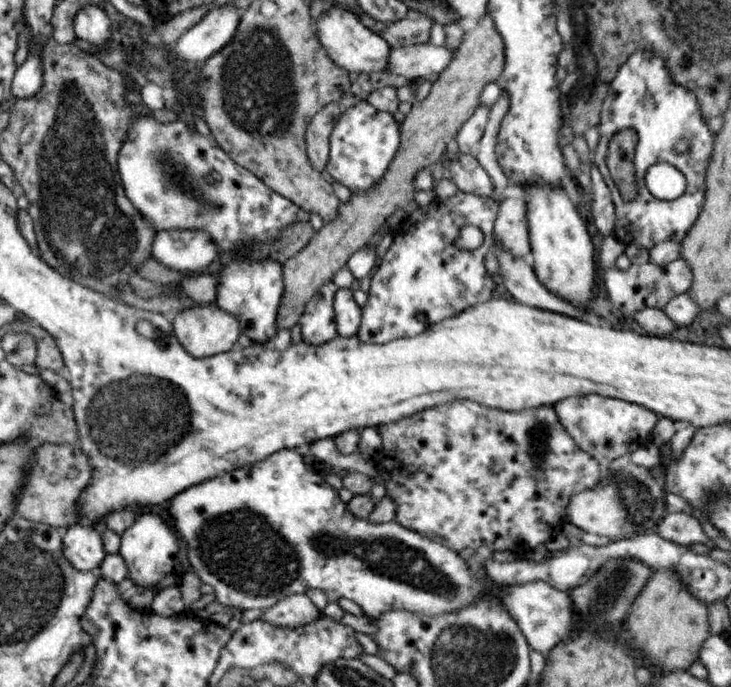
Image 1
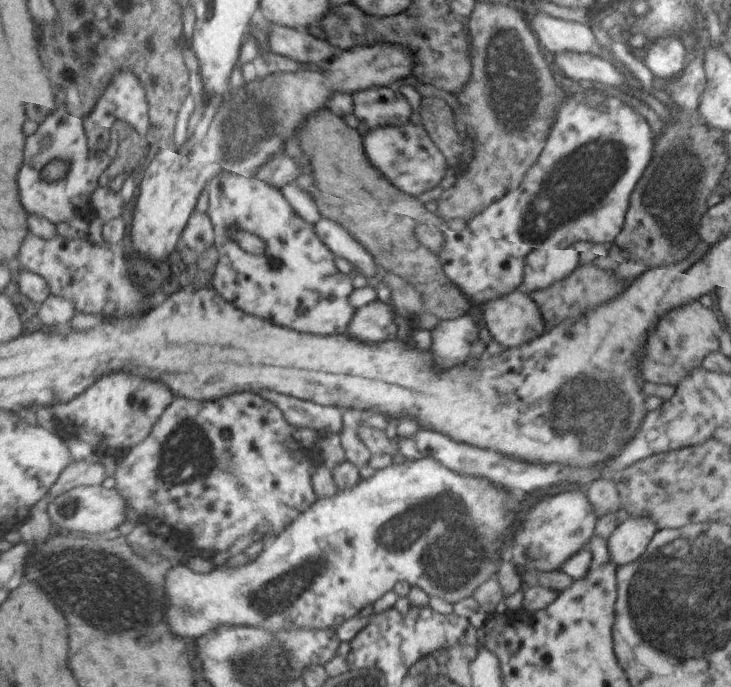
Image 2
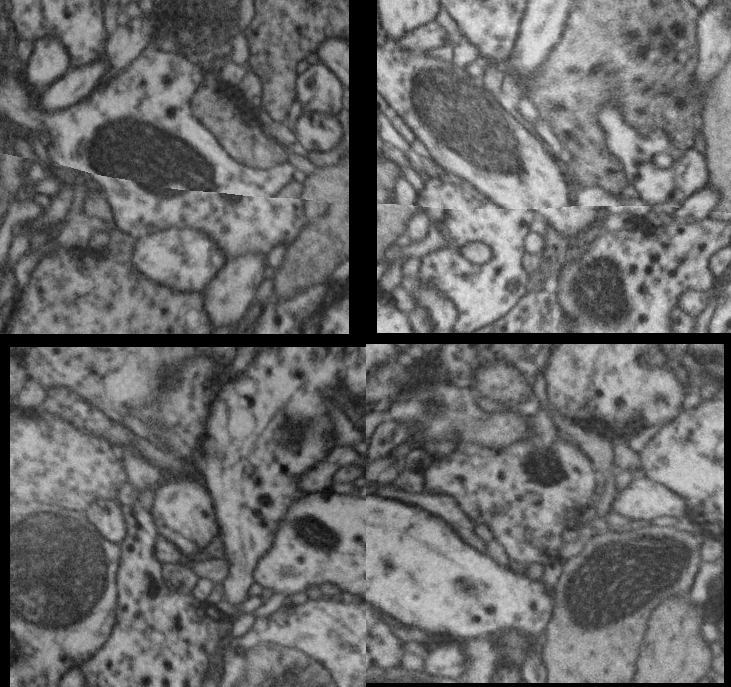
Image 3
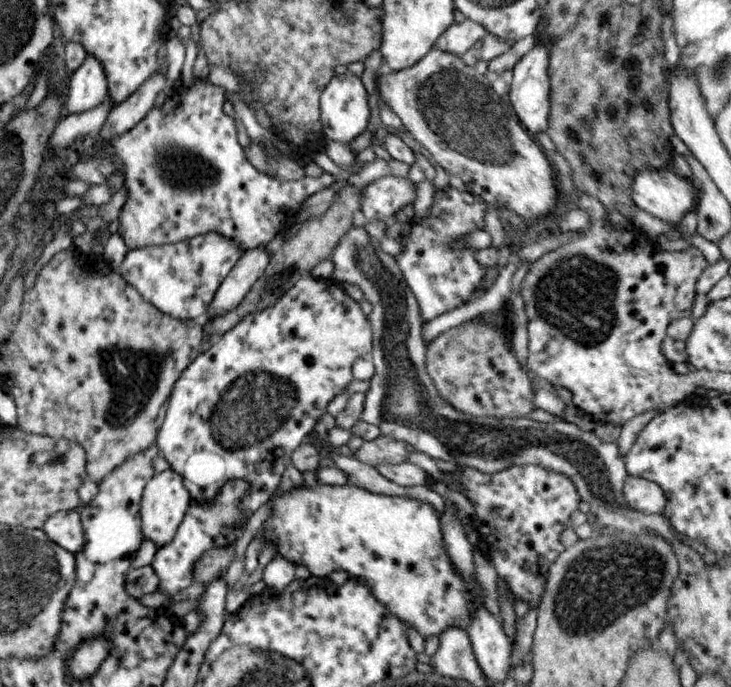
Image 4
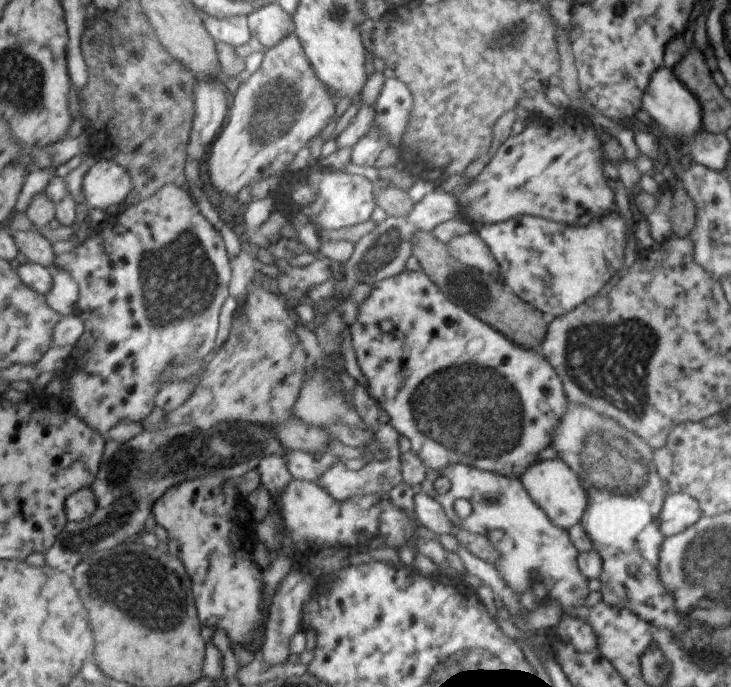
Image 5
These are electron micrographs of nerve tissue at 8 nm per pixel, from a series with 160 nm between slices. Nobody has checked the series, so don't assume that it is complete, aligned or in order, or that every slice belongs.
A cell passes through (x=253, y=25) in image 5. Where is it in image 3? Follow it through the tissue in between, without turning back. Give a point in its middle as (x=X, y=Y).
(x=432, y=36)

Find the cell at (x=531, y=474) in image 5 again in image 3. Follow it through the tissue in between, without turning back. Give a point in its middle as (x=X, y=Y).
(x=183, y=514)

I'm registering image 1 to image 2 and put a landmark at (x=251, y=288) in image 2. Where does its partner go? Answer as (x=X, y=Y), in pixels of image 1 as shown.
(x=450, y=291)

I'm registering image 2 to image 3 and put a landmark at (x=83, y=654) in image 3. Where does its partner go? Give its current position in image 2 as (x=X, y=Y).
(x=652, y=676)

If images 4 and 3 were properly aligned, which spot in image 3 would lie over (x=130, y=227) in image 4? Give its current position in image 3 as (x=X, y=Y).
(x=124, y=215)

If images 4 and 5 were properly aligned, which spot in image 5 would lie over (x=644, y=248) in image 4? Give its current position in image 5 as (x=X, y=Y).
(x=107, y=233)

